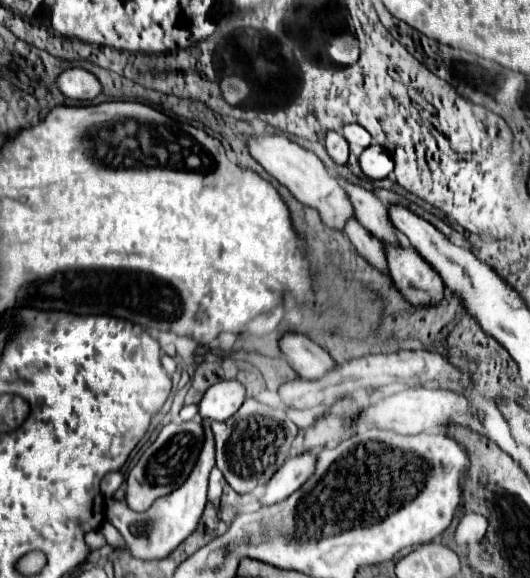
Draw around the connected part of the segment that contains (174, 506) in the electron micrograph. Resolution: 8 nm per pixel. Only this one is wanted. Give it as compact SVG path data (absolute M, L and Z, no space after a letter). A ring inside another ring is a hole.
M204 424L204 432L206 432L206 442L200 452L200 458L198 458L192 474L188 476L188 480L178 490L174 490L168 496L158 498L146 512L134 512L124 502L110 498L110 514L112 514L110 524L118 528L118 532L122 534L122 538L126 542L126 548L130 550L130 554L134 558L140 558L140 560L168 558L168 554L172 554L172 550L176 550L176 546L180 546L180 542L184 542L196 530L196 526L202 518L204 506L206 506L208 476L210 476L210 470L214 468L212 432L206 424Z

